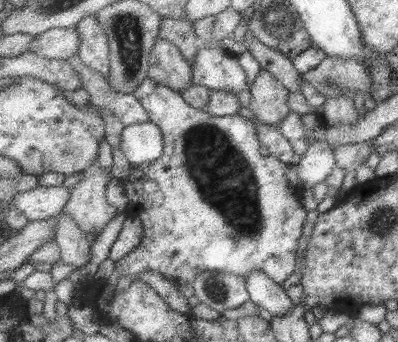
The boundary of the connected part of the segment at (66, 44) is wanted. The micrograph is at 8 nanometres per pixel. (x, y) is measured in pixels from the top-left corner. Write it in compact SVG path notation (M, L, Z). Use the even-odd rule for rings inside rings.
M52 28L35 35L31 51L48 59L68 60L70 56L79 52L80 42L81 37L76 29Z

